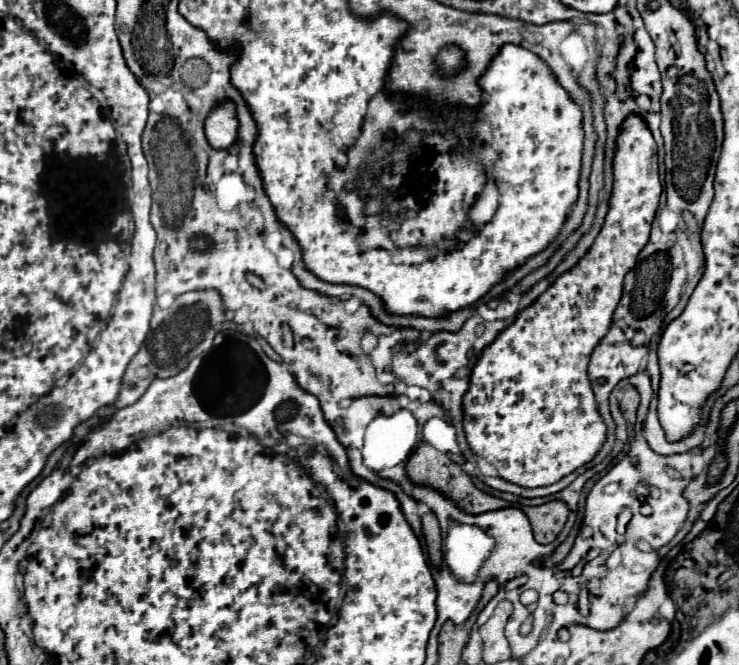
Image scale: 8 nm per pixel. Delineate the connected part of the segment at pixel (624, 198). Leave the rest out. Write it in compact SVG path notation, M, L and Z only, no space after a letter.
M632 114L632 116L628 116L624 120L624 128L622 128L616 144L618 144L618 150L616 150L616 156L614 156L614 188L612 188L612 198L610 198L610 210L608 210L606 222L604 222L600 234L596 236L592 248L578 262L578 266L574 266L574 270L562 274L530 308L526 308L526 310L522 310L518 314L516 322L510 328L500 332L498 338L482 352L478 364L472 370L470 388L468 388L466 396L464 396L464 432L466 432L466 438L468 438L468 444L470 444L472 452L476 456L486 458L490 464L494 464L498 468L498 474L504 476L504 480L512 480L514 484L520 484L520 486L526 486L526 488L538 488L538 486L548 486L548 484L558 482L560 478L568 476L576 468L590 462L598 454L602 444L606 442L606 424L604 424L604 420L602 420L602 416L598 412L598 406L596 406L596 396L594 396L594 390L592 390L592 384L590 384L590 378L588 378L588 362L590 362L592 350L598 346L598 342L606 336L606 332L610 328L612 314L614 314L614 310L616 310L616 306L620 302L620 296L622 296L624 276L636 264L640 250L648 242L650 224L652 224L652 218L656 214L660 194L662 194L662 184L660 184L660 176L658 176L658 148L656 148L656 142L654 142L648 126L644 124L644 120L640 116Z

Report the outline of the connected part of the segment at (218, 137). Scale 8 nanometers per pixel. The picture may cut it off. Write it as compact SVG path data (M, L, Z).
M226 100L222 104L218 104L212 114L206 120L206 138L214 148L230 148L236 140L236 116L234 116L234 108L232 102Z

